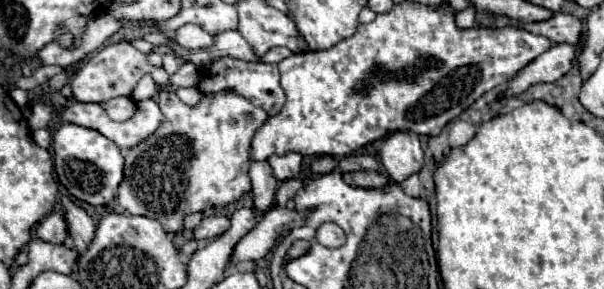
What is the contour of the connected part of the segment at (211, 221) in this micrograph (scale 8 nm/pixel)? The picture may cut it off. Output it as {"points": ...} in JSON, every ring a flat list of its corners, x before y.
{"points":[[206,215,202,217,202,221,198,223,198,227,194,227,192,237,194,239,214,239,218,235,222,235,226,229,230,227,226,217,216,217,216,215]]}

